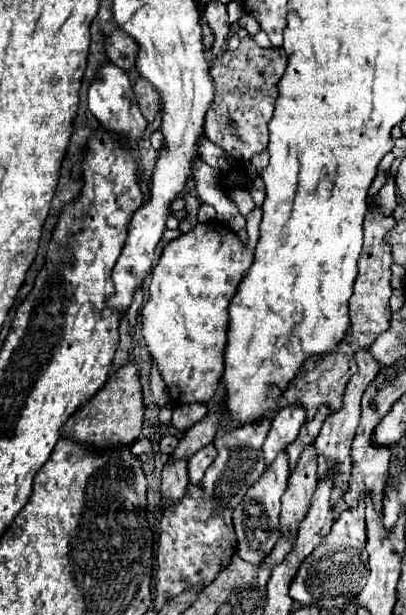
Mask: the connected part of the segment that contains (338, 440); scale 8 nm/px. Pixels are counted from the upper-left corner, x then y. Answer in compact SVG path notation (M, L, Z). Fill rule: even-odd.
M369 347L357 351L357 365L359 365L359 371L347 383L347 391L345 391L345 397L343 397L343 407L339 411L331 413L325 419L325 423L321 427L321 433L315 439L315 449L317 449L317 457L319 457L319 477L325 477L327 471L333 467L337 471L335 485L341 487L343 491L345 491L345 473L343 471L351 471L351 441L355 437L355 429L357 429L359 417L361 417L361 395L363 395L363 389L379 373L379 363L375 363Z

